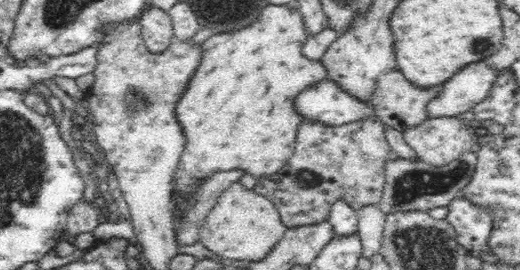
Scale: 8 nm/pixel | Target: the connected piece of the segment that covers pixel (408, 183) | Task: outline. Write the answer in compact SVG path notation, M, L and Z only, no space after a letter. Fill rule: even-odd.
M467 151L462 153L455 164L436 167L420 159L402 159L391 157L385 163L385 187L383 197L378 204L385 213L402 211L427 211L434 207L450 204L450 201L462 194L475 172L477 153Z

